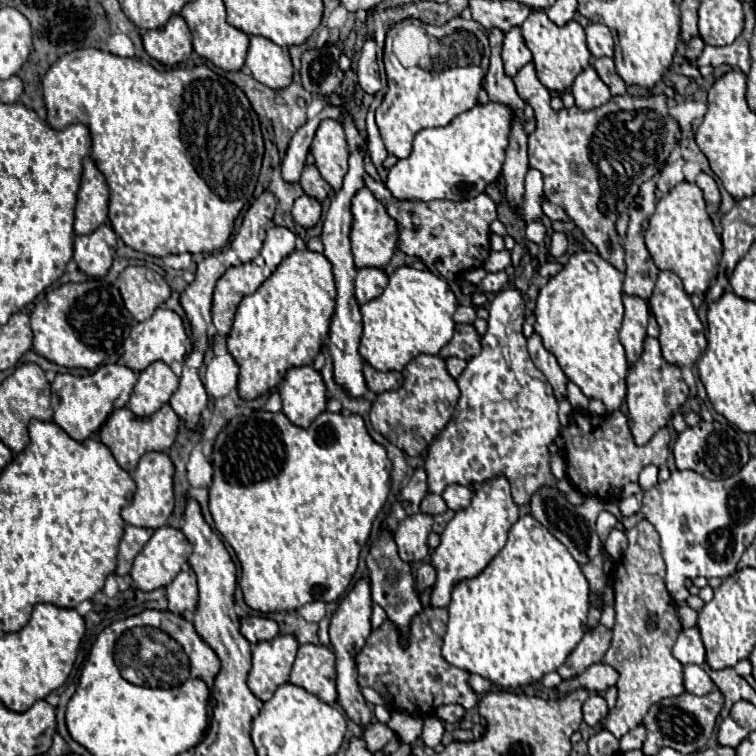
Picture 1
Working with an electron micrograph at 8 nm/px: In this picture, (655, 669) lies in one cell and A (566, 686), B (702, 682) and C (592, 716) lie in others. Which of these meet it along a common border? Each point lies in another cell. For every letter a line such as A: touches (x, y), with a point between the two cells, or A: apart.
A: touches (613, 668)
B: touches (683, 679)
C: touches (605, 717)

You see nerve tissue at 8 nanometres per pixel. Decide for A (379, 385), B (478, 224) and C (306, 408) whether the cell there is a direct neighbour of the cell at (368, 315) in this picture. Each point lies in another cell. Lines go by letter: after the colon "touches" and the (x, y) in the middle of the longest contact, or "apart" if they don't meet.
A: touches (381, 370)
B: touches (438, 275)
C: apart

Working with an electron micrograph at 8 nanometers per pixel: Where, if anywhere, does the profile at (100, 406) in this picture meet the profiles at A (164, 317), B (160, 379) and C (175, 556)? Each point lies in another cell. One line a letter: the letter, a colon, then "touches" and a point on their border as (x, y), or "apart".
A: touches (129, 368)
B: touches (132, 391)
C: apart

